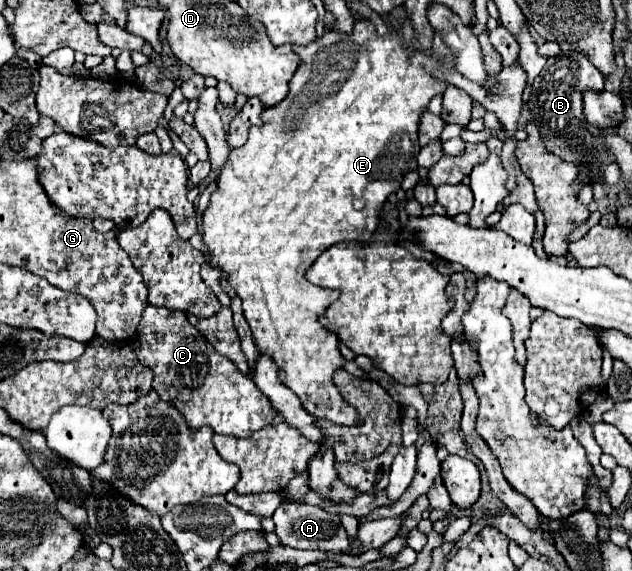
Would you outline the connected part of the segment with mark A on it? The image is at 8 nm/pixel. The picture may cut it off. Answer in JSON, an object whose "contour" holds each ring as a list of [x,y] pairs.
{"contour":[[[282,502],[272,518],[276,522],[274,532],[280,538],[282,546],[290,546],[298,550],[334,550],[334,552],[350,550],[350,540],[344,526],[340,524],[340,516],[332,516],[318,506]]]}

